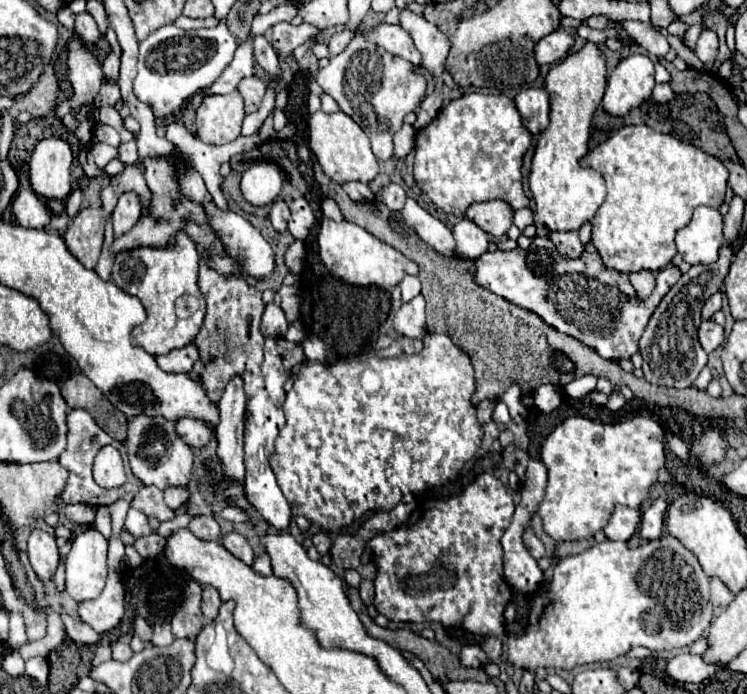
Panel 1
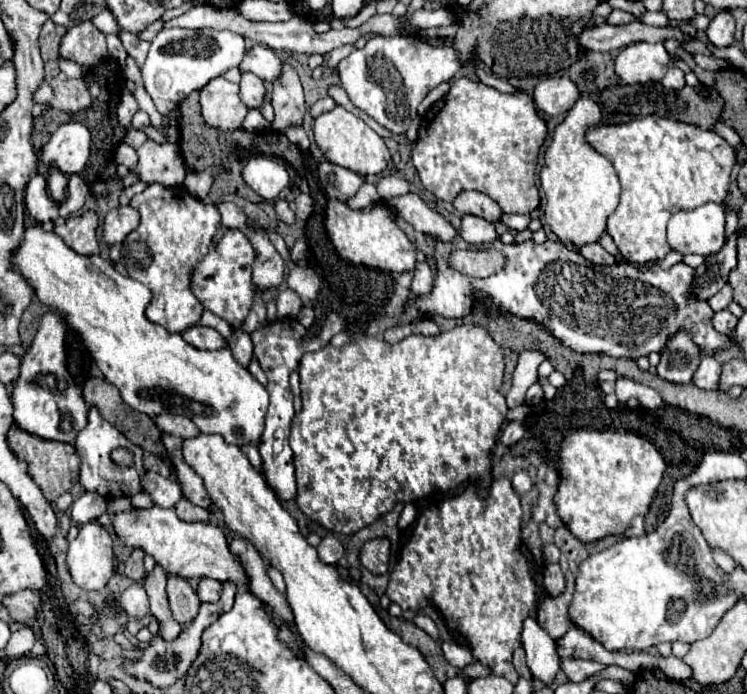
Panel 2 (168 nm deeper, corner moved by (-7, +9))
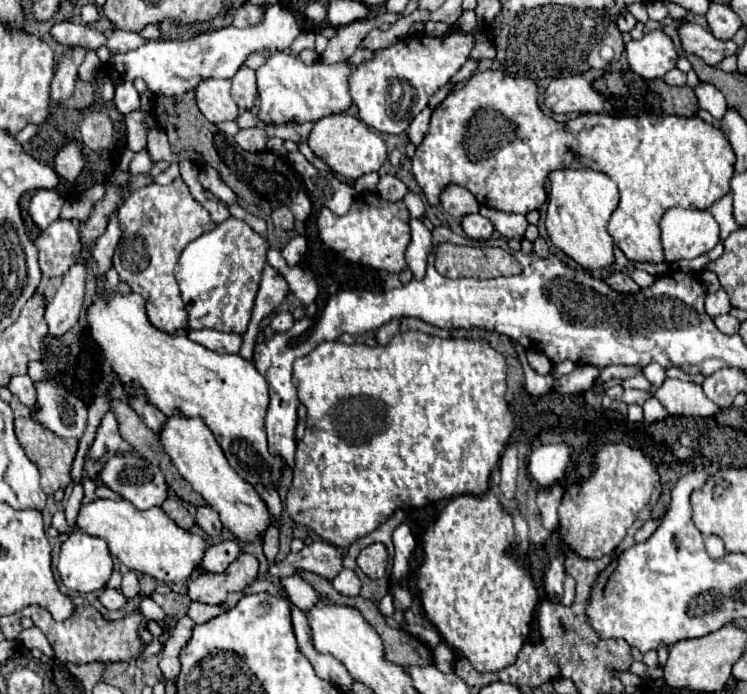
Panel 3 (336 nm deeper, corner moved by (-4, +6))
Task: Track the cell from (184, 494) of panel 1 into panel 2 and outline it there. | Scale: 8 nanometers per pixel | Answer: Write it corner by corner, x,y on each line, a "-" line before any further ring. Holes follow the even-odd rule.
146,470
144,476
140,478
140,484
144,492
152,498
152,502
160,508
174,508
174,504
182,498
180,484
174,482
172,478
164,478
158,472

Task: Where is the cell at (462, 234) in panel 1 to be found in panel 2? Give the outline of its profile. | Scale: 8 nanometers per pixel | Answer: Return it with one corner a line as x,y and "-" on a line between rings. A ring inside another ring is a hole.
464,216
462,218
462,238
470,244
482,244
482,242
494,242
498,238
494,224
480,218
480,216

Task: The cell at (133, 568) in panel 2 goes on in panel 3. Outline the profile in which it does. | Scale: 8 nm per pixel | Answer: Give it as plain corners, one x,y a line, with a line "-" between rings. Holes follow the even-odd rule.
127,571
123,575
123,583
121,583
121,591
127,599
131,599
133,595
137,595
137,589
139,589
139,581
137,581
137,573
135,571

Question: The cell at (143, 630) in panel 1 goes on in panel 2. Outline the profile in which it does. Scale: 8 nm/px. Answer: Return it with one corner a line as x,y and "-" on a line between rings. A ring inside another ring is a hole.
132,584
130,588
126,588
120,598
118,598
118,604
122,606
122,610
130,616
130,618
136,618
136,620
142,620
144,616
148,616
148,594
144,590
144,586
138,586
138,584

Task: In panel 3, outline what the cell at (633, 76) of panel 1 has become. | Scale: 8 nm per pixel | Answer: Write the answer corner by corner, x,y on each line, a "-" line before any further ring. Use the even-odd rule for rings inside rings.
651,31
639,41
627,43
627,63
643,79
661,79
677,63
673,41
663,31

